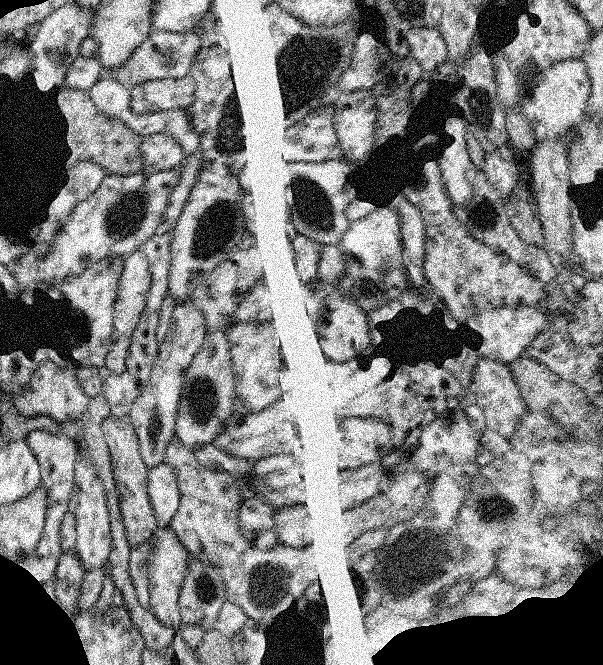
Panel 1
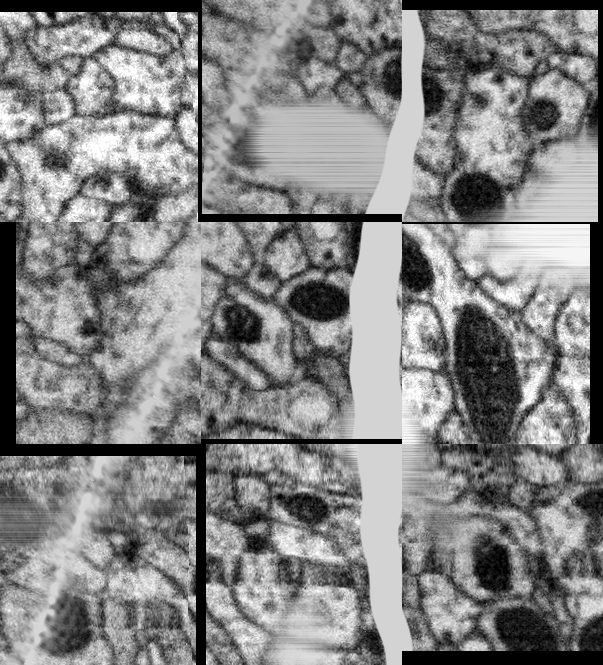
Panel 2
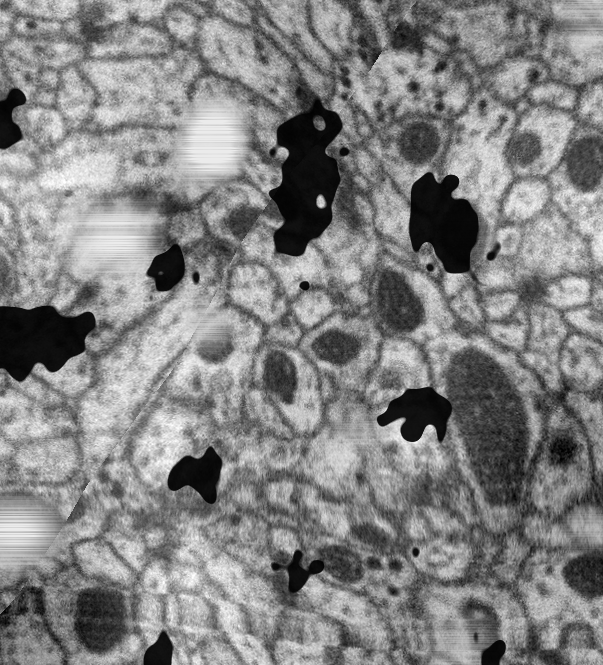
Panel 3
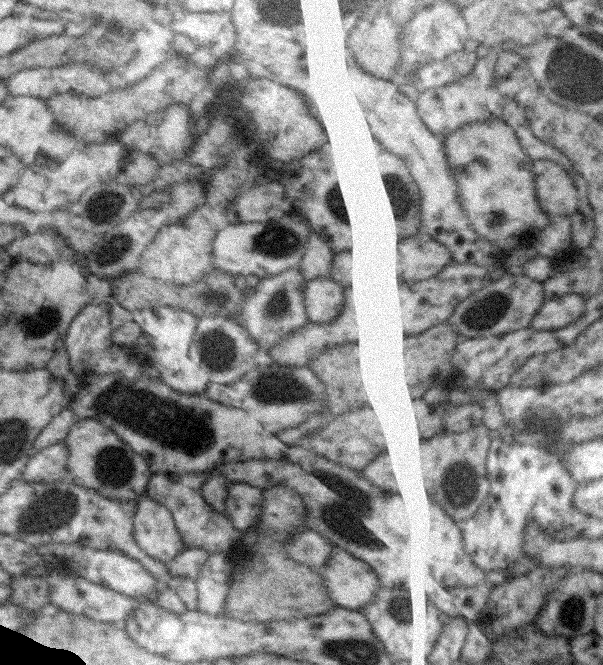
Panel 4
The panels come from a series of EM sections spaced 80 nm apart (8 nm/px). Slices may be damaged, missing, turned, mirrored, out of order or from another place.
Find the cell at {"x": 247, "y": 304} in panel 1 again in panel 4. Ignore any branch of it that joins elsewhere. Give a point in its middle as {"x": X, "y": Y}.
{"x": 322, "y": 300}

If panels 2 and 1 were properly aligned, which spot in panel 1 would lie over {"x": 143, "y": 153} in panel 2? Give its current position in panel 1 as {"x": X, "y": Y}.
{"x": 212, "y": 523}

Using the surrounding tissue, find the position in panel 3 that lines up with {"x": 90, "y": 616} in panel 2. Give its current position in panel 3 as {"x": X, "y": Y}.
{"x": 126, "y": 611}

